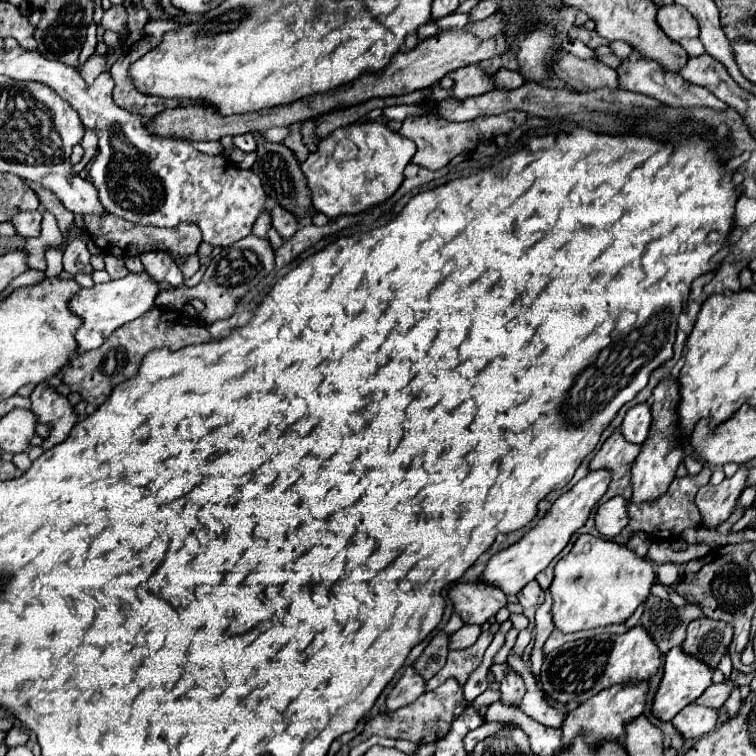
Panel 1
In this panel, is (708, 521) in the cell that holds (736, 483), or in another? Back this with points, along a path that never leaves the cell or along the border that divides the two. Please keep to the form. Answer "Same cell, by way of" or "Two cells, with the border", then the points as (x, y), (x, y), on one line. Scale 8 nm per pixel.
Same cell, by way of (729, 504)

